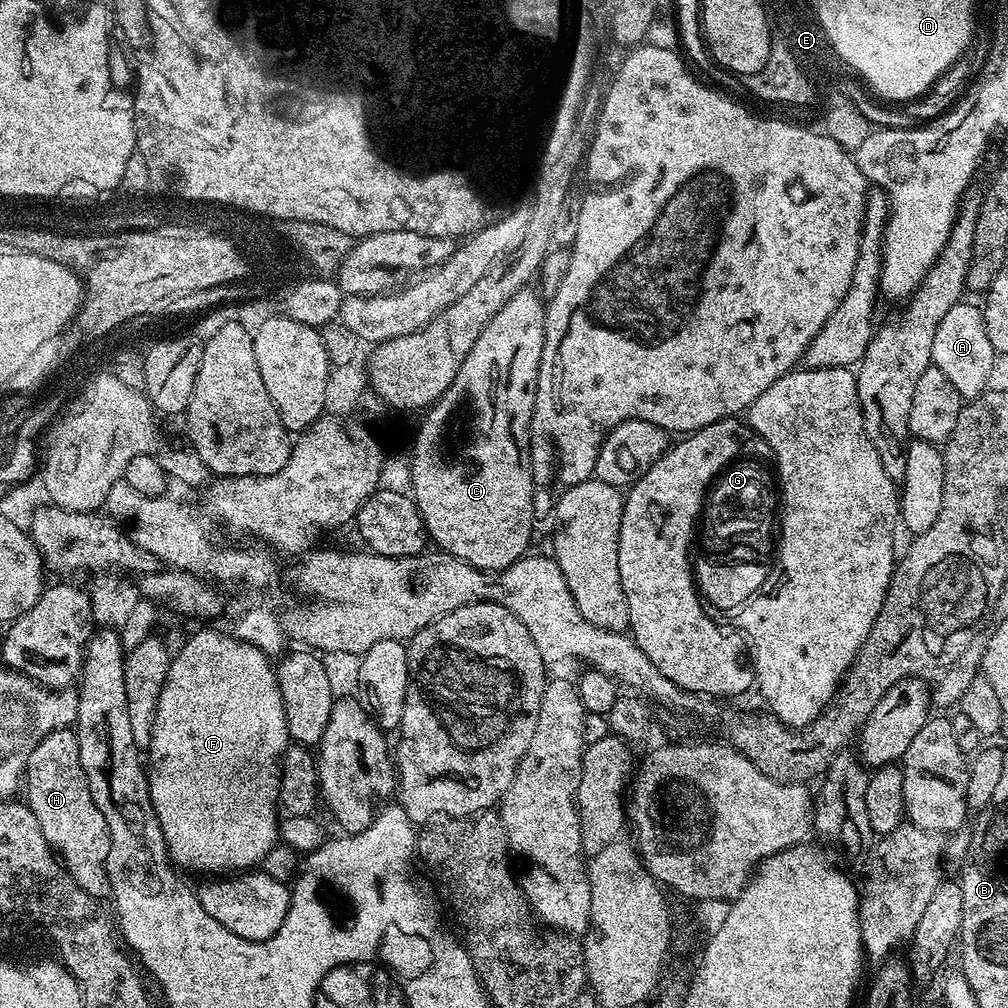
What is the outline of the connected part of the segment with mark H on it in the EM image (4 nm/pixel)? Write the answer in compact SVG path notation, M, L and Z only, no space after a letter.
M72 728L52 732L34 748L28 759L28 765L24 768L22 788L23 791L28 791L26 803L29 810L33 812L46 842L59 857L69 878L82 891L89 893L95 890L94 888L99 884L101 887L106 880L104 867L108 857L108 827L102 814L94 806L94 798L90 794L87 782L84 781L84 771L80 765L80 755L78 754L78 738Z

